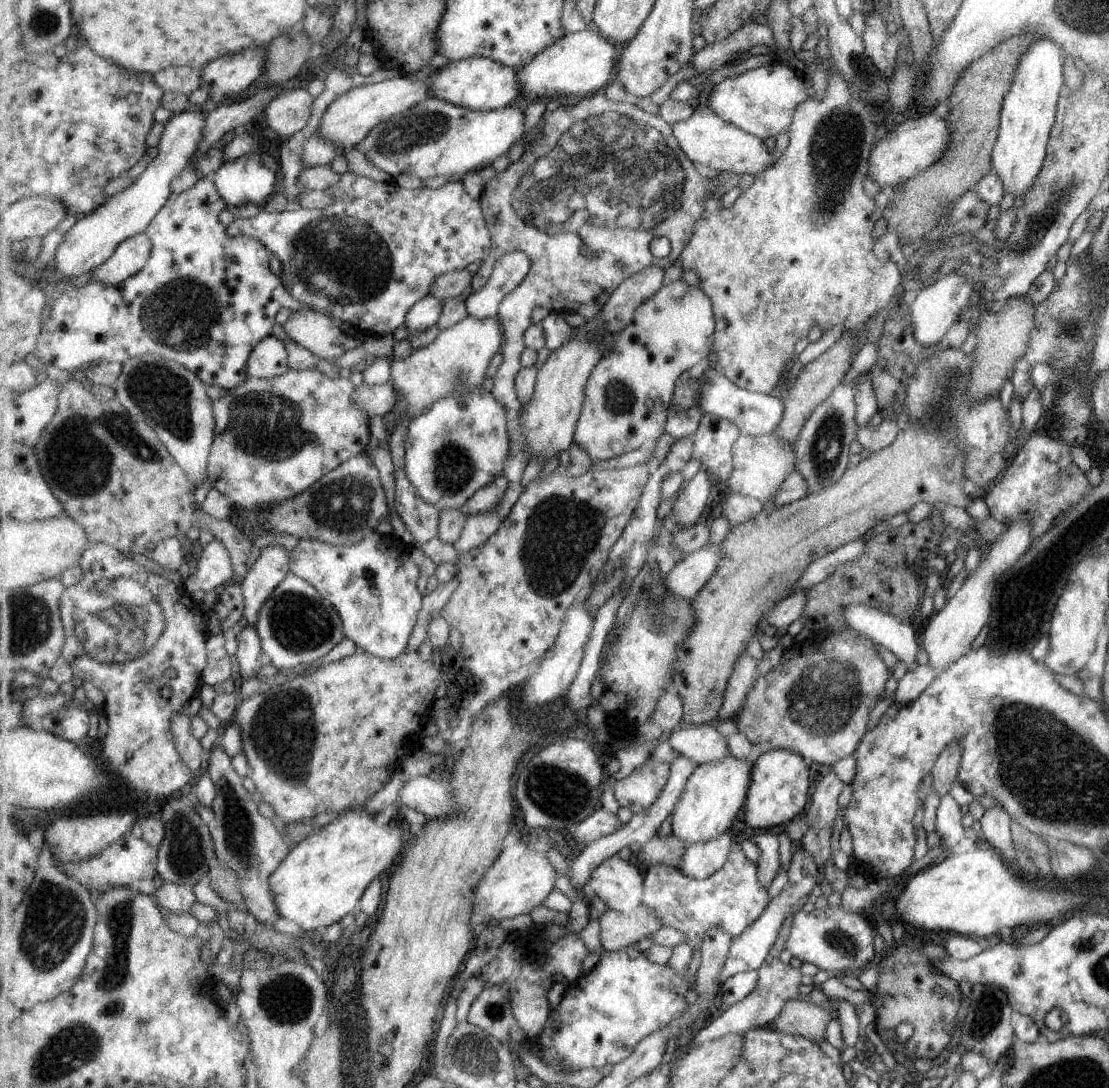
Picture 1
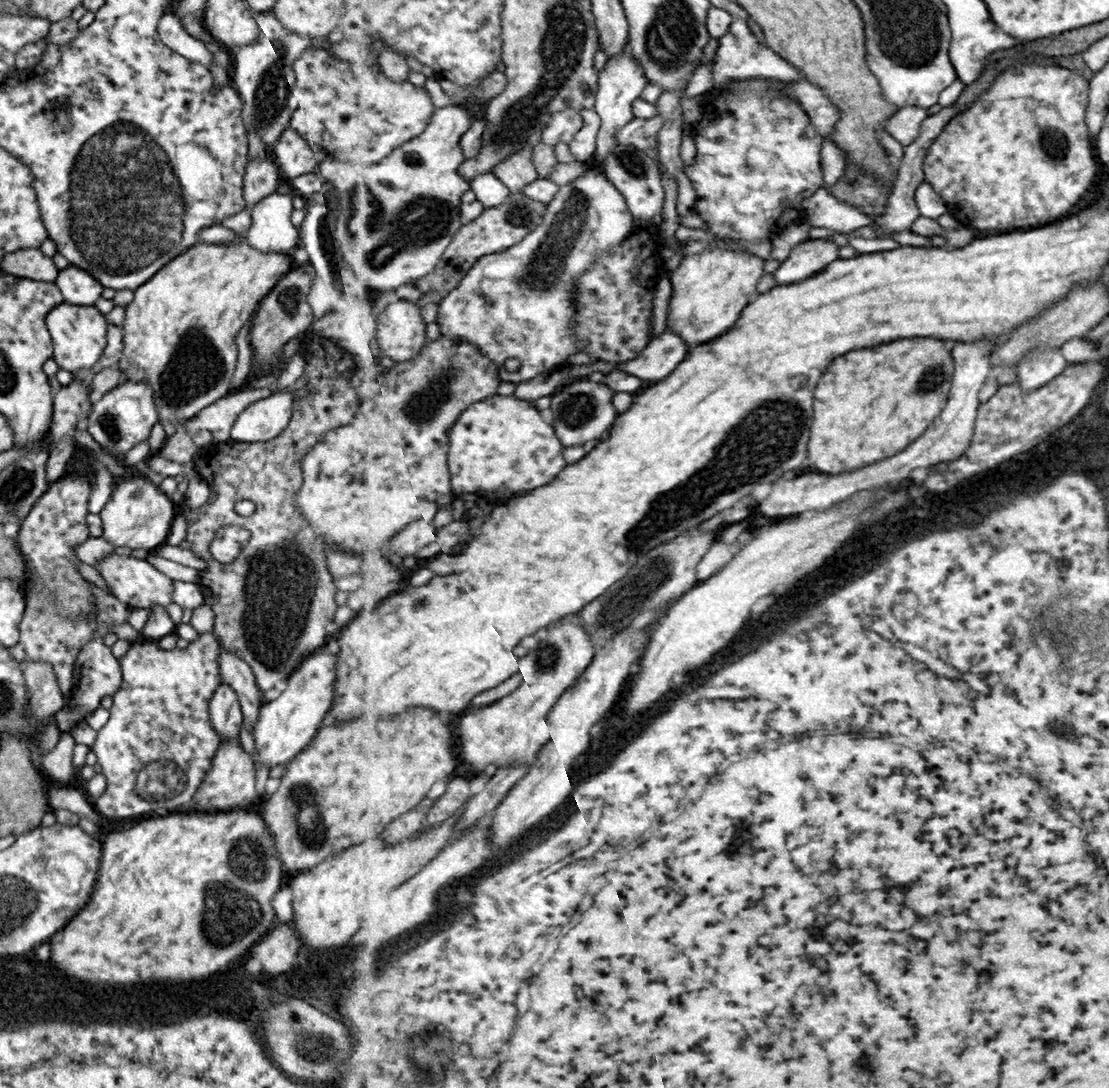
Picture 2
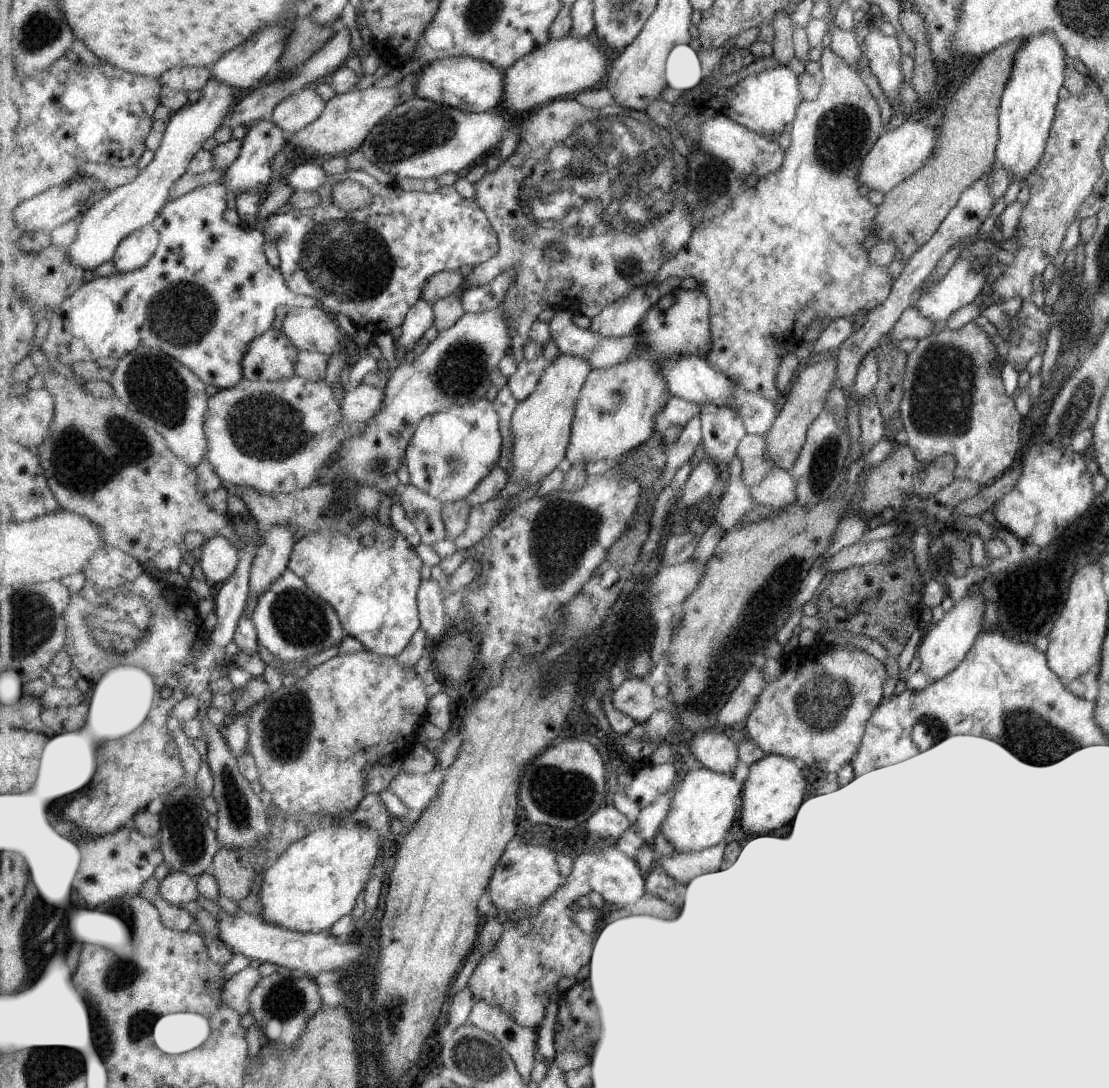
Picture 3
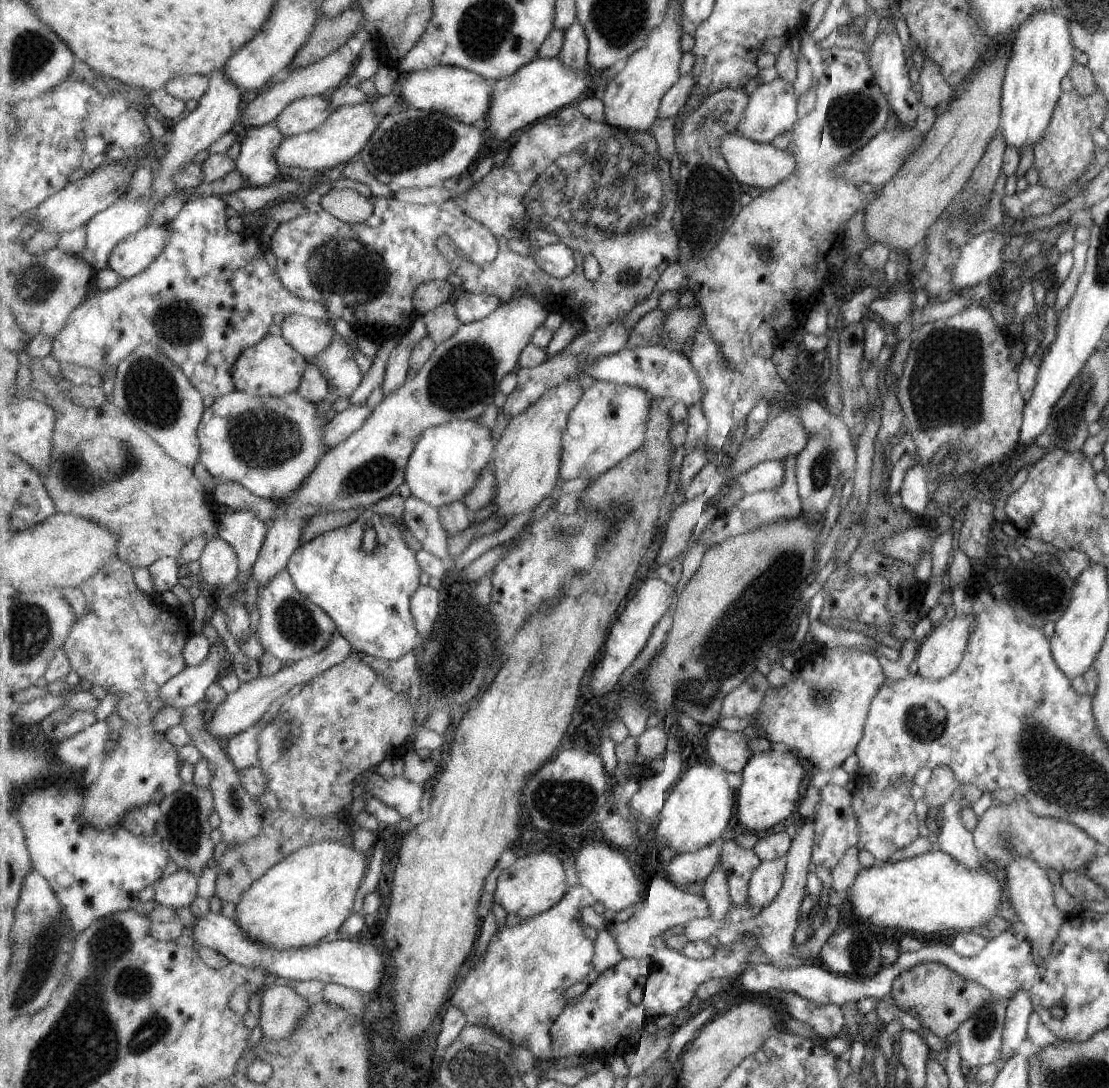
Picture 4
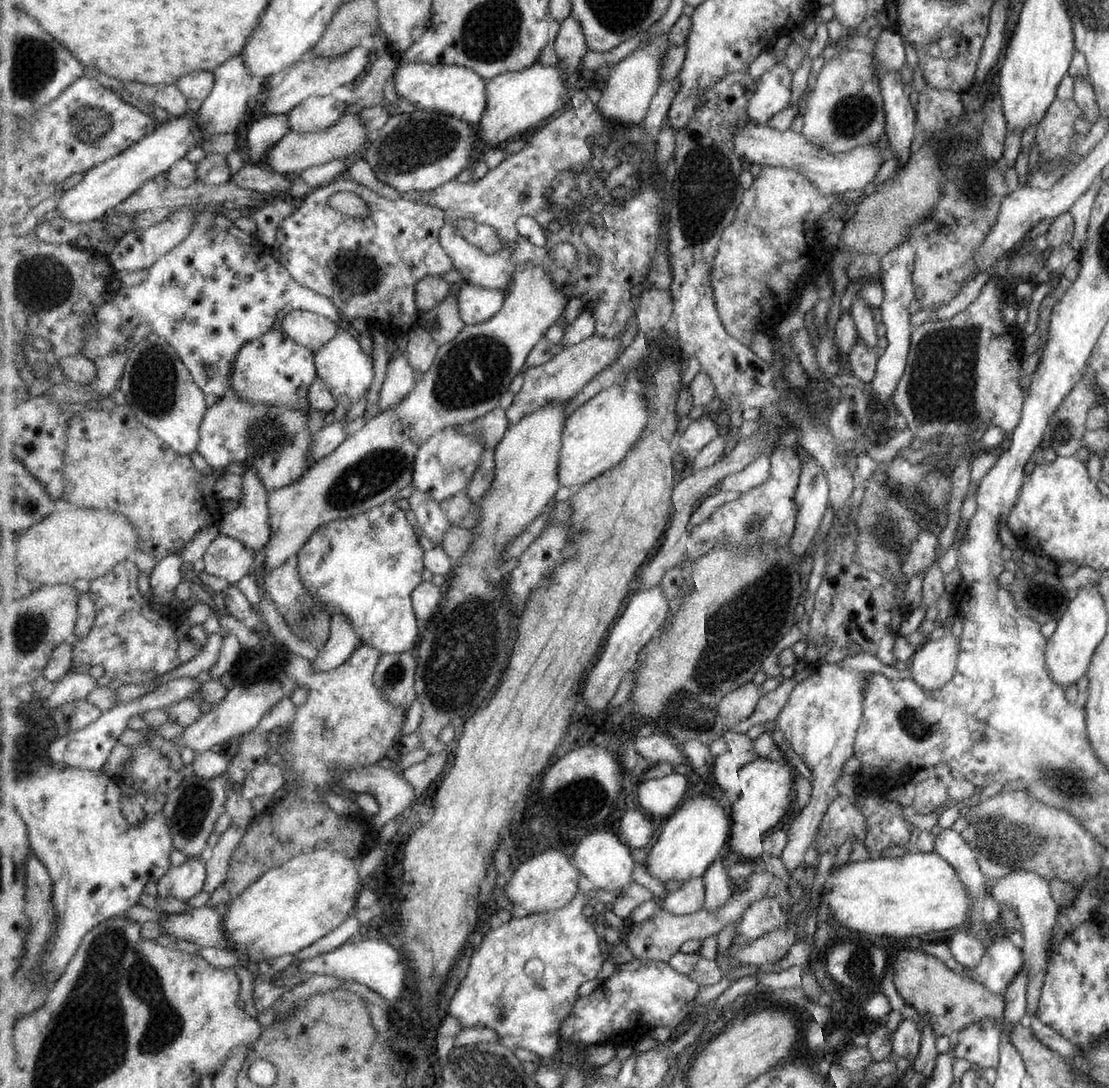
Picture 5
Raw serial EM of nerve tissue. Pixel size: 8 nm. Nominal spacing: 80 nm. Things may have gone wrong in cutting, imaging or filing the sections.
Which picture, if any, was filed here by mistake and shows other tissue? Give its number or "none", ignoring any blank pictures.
2

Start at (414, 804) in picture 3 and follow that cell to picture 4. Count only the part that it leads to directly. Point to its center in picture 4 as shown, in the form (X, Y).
(407, 798)

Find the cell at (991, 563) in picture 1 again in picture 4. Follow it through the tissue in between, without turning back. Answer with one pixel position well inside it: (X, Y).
(941, 652)

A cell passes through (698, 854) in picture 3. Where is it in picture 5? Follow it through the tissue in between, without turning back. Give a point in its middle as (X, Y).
(691, 898)

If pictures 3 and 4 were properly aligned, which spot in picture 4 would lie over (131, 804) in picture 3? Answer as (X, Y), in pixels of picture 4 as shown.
(129, 814)

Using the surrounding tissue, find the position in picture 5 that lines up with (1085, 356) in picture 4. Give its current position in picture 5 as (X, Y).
(1081, 357)

